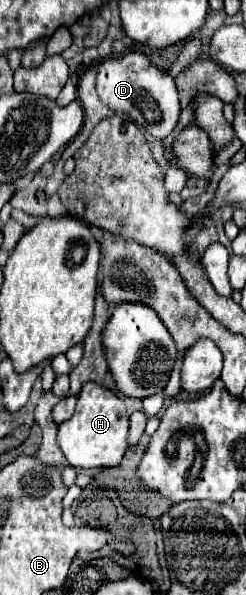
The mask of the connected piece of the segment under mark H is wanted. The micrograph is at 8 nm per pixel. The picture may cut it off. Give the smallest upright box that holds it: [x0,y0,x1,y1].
[57,382,129,468]

